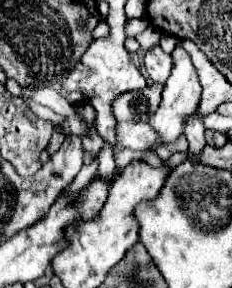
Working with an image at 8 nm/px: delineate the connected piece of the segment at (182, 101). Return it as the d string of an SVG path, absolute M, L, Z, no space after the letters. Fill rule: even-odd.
M177 46L171 52L171 58L173 58L173 70L171 70L171 76L165 84L163 100L161 100L155 116L151 116L151 120L149 120L149 124L159 132L163 144L173 142L183 132L185 120L189 116L197 114L197 106L199 106L199 100L201 100L201 84L199 84L199 78L197 78L197 72L195 72L195 66L193 66L189 54L181 46Z

